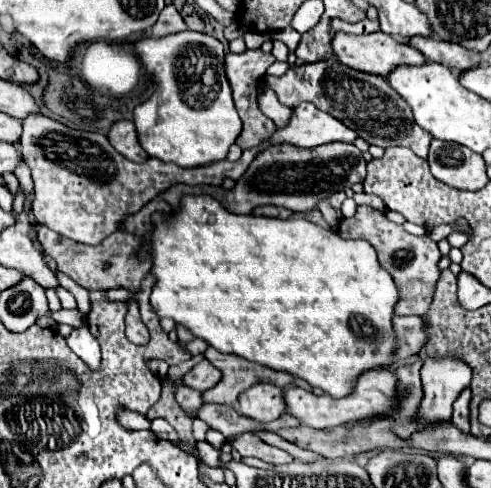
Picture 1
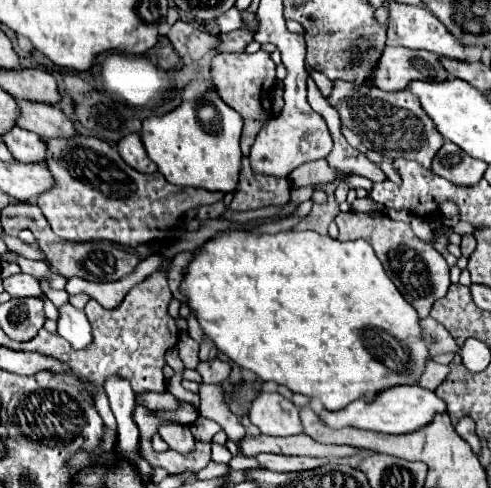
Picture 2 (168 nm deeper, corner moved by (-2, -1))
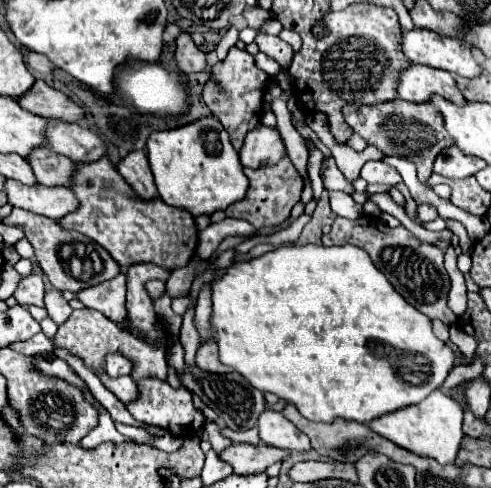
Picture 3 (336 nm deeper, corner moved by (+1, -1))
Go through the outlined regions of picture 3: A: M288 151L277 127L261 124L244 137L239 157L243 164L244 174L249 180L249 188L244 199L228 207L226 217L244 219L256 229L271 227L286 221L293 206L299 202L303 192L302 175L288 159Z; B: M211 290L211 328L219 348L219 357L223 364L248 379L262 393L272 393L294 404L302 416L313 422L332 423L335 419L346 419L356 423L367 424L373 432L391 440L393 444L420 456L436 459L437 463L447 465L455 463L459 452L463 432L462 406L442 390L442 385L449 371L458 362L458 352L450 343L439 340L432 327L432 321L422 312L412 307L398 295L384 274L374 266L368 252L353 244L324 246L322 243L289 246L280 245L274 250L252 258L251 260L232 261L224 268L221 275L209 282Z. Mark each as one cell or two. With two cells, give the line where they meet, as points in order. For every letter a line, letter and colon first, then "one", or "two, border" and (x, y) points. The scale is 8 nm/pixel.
A: two, border (286, 157), (272, 165), (257, 168), (243, 166)
B: two, border (441, 389), (437, 388), (416, 403), (410, 403), (397, 410), (389, 411), (366, 423)

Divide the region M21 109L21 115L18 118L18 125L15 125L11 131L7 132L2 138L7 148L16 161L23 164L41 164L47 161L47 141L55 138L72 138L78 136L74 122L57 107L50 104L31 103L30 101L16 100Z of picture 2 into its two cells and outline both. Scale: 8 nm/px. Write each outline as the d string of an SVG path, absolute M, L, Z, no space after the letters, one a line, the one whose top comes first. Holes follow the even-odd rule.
M16 100L21 109L18 126L28 132L35 132L44 141L55 138L72 138L78 136L74 122L57 107L50 104L31 103Z
M15 125L11 131L4 135L3 140L16 161L23 164L41 164L47 161L47 141L35 135L35 132Z

